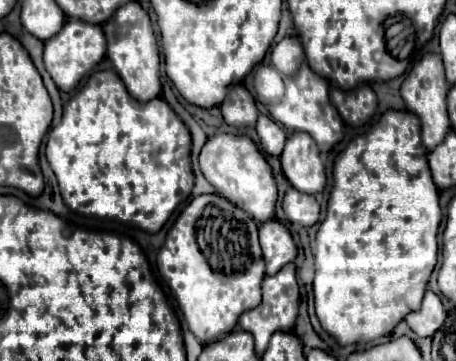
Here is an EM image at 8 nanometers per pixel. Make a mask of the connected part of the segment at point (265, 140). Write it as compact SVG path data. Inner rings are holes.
M260 114L258 124L256 124L256 132L260 136L260 146L266 154L272 156L280 156L284 142L286 142L286 132L280 128L280 124L276 124L272 118Z

